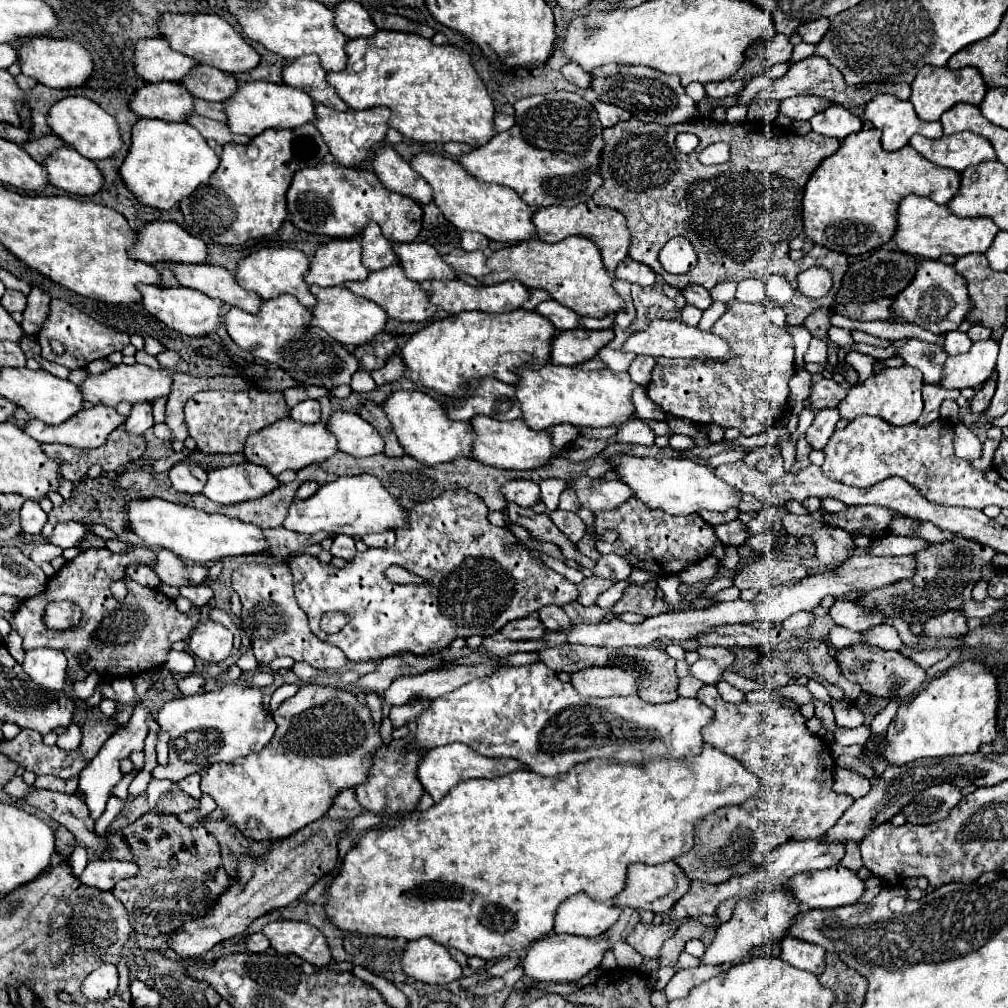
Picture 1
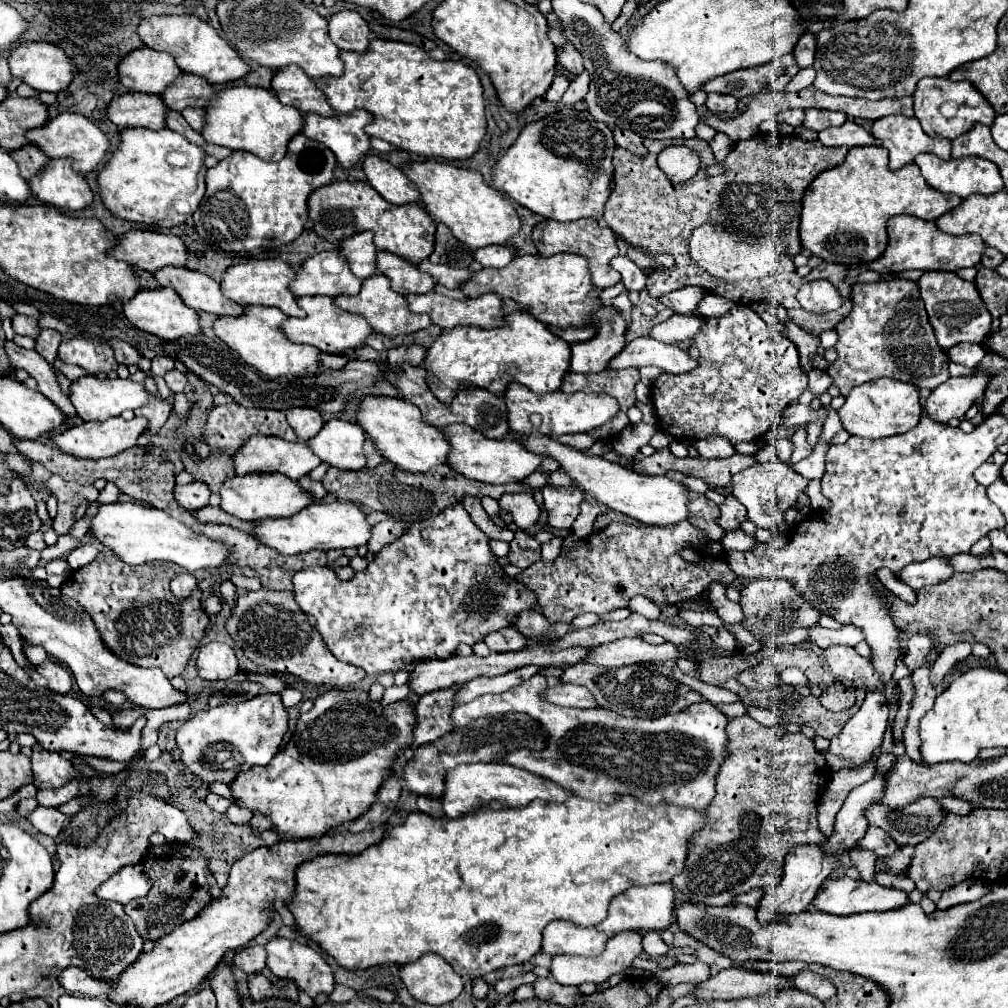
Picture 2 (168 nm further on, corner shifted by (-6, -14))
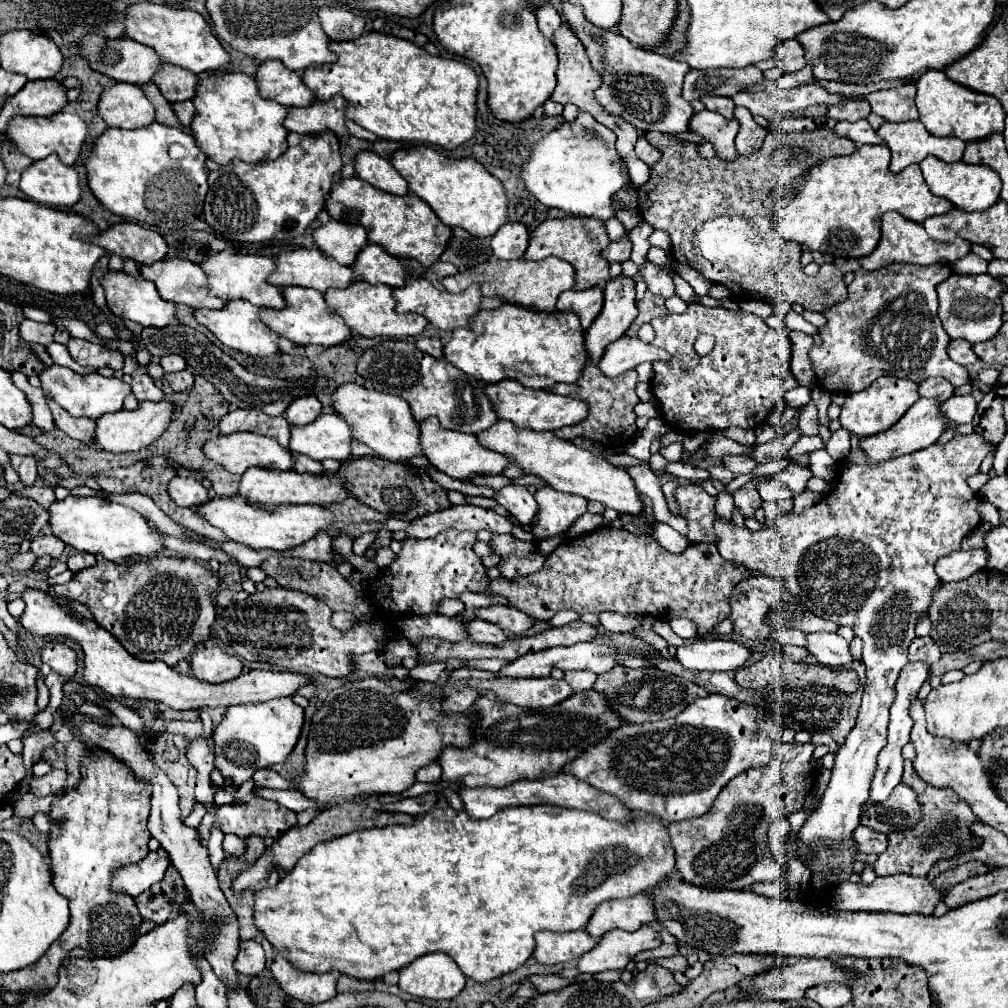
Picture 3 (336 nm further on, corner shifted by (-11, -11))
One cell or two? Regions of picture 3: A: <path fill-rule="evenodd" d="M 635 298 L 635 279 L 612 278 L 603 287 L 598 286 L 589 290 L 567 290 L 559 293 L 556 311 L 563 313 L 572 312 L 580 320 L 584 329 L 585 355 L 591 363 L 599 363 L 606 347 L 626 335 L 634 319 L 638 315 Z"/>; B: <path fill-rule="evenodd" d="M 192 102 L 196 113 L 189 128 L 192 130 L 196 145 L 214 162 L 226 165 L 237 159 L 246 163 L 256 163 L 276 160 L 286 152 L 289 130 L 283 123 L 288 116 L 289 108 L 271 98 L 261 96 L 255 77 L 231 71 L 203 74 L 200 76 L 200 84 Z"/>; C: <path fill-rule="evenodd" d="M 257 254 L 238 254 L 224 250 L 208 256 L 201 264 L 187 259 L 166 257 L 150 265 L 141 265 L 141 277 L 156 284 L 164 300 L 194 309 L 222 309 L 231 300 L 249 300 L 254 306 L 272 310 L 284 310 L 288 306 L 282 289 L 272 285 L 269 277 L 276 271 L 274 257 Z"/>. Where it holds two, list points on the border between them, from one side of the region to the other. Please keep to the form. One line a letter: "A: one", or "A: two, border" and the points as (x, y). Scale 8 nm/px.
A: two, border (603, 287), (600, 310), (585, 331)
B: one
C: two, border (199, 264), (205, 273), (209, 290), (226, 303)

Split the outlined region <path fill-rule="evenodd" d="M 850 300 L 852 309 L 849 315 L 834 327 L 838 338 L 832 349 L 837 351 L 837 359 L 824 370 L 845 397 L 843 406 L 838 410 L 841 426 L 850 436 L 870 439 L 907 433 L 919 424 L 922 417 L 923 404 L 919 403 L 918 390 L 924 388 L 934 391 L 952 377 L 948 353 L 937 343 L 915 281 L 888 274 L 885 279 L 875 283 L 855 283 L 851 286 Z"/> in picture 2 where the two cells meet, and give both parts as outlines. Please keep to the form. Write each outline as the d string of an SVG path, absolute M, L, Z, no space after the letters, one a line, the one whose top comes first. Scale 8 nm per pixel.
M888 274L885 279L875 283L855 283L851 286L850 300L852 309L849 315L834 327L838 338L832 349L837 351L837 359L824 370L843 397L849 395L853 387L879 378L891 378L915 385L918 390L924 388L934 391L952 377L949 373L948 353L937 343L918 283Z
M879 378L853 387L846 395L843 406L838 410L841 426L850 436L870 439L894 437L907 433L919 424L922 417L922 403L919 403L919 391L915 385L896 381L891 378Z

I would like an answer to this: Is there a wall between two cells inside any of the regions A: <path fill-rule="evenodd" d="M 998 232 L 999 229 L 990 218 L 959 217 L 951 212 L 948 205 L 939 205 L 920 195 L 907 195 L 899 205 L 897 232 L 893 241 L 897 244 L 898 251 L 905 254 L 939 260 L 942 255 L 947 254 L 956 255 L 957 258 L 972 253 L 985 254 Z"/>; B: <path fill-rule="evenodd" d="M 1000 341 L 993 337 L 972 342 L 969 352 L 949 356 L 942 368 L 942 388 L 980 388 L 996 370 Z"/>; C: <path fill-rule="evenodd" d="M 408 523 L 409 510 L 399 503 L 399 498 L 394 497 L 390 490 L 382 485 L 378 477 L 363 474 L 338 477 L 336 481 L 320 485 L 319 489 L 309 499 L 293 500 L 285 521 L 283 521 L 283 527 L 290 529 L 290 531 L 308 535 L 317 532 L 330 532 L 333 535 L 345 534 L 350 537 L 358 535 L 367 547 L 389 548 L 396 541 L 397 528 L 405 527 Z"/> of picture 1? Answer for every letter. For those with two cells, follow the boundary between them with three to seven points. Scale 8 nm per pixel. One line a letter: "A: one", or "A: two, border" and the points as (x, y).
A: one
B: one
C: two, border (395, 530), (366, 532), (361, 537)

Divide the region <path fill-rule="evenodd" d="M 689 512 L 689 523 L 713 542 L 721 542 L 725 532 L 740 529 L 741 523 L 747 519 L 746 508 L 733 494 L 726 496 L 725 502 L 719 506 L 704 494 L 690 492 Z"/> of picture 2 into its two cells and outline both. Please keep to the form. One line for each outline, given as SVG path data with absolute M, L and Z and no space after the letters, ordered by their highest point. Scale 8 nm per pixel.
M690 492L689 523L703 531L705 539L719 541L723 539L725 532L717 523L720 516L720 506L709 500L704 494Z
M733 494L726 496L725 502L720 506L718 525L726 532L733 531L740 529L745 519L747 519L747 511L742 503Z

